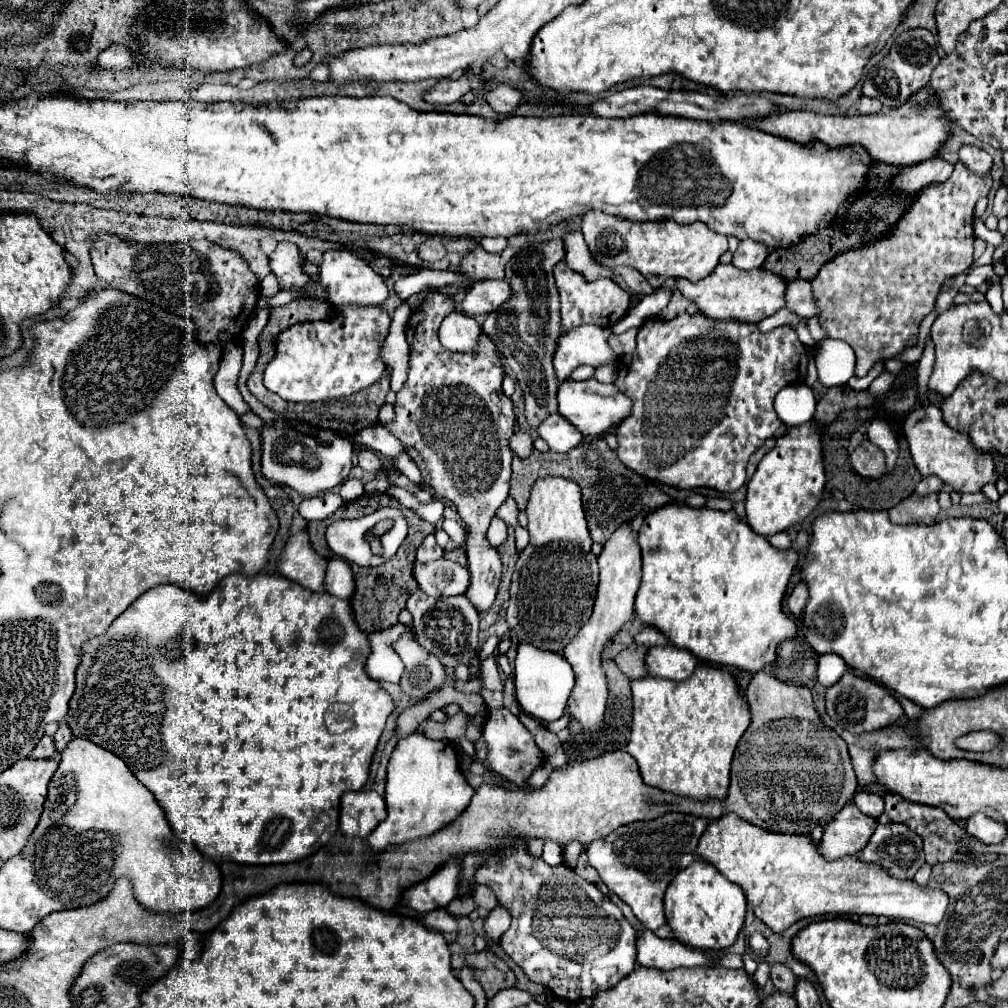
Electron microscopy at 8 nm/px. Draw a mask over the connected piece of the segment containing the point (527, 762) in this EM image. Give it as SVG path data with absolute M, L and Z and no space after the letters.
M508 707L490 709L482 727L482 739L488 747L488 755L484 765L498 771L504 779L516 783L516 787L528 787L528 777L544 763L544 753L536 745L534 735L516 719L516 715Z

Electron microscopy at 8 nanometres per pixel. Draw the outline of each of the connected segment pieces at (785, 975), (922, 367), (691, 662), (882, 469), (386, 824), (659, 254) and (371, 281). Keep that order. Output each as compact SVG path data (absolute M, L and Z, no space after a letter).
M774 963L772 971L770 971L770 979L774 981L776 989L782 993L794 993L796 987L796 975L792 973L790 967L786 967L784 963Z
M929 335L925 341L925 347L923 350L922 357L917 364L916 371L917 371L917 379L918 379L918 386L919 389L919 400L923 402L927 398L927 383L930 375L933 371L933 365L935 362L935 345Z
M652 647L646 655L646 675L670 681L684 681L692 675L698 659L686 649Z
M862 441L850 455L851 466L858 475L880 479L886 473L886 455L870 441Z
M416 733L400 739L388 761L384 793L388 817L368 835L366 841L368 849L372 849L370 853L376 857L378 853L384 853L388 845L402 845L406 841L434 835L464 813L474 793L476 791L466 783L458 769L456 749L450 741L432 741Z
M592 211L582 217L582 233L596 261L602 261L602 265L608 267L630 265L638 269L652 283L652 287L660 287L666 279L674 277L700 281L714 271L720 261L720 255L728 251L728 239L720 237L718 233L712 233L704 223L634 223L606 215L602 211Z
M328 251L320 265L318 283L324 287L326 297L334 305L356 305L356 307L370 307L370 305L384 305L388 299L388 287L384 279L372 271L372 267L348 251Z

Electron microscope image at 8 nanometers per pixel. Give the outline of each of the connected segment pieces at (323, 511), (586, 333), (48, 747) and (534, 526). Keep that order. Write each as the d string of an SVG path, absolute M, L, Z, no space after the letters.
M334 491L316 495L316 497L308 497L300 503L300 515L306 521L316 521L316 519L328 519L332 513L336 513L340 507L344 505L342 497Z
M580 325L572 329L572 333L560 337L554 353L554 373L558 383L570 379L570 373L580 365L612 365L616 361L616 353L608 345L610 335L610 327Z
M44 735L44 737L38 741L38 745L34 747L34 751L30 753L32 759L50 759L50 757L54 757L54 755L56 755L56 747L54 747L52 737L48 737L48 735Z
M562 477L540 479L532 487L526 513L530 543L516 561L506 621L520 643L560 651L588 621L598 585L598 565L590 551L592 539L584 519L580 487Z

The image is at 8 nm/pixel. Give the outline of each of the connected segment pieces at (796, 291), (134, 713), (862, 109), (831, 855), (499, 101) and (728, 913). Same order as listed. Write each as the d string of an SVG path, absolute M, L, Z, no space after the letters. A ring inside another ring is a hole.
M788 281L786 291L784 291L784 299L786 299L786 309L790 309L792 313L796 313L800 317L814 317L816 315L816 307L812 305L808 281Z
M232 573L208 595L196 595L178 585L158 585L142 593L120 617L116 617L104 635L94 637L88 645L84 645L84 657L80 669L76 671L76 693L72 695L66 723L70 725L74 737L82 735L118 755L130 767L134 777L156 797L170 827L184 833L184 839L194 843L210 861L236 861L246 865L300 861L312 855L320 845L319 838L311 830L317 813L326 811L332 821L338 823L342 793L350 789L358 791L368 781L372 755L384 731L386 719L394 709L392 697L378 681L364 673L366 655L368 637L358 629L348 601L328 593L312 593L282 575L248 577L244 573ZM336 701L348 703L354 709L354 727L342 735L328 733L322 719L324 711Z
M862 97L860 105L858 105L858 113L880 113L882 111L882 103L870 97Z
M854 803L840 809L832 821L826 825L824 837L820 841L820 853L826 859L838 859L844 855L856 855L872 837L878 821L864 815Z
M498 85L496 89L492 89L486 95L486 101L490 103L490 107L498 113L512 113L516 111L516 107L522 101L522 95L518 89L510 87L510 85Z
M696 857L694 863L682 869L668 885L664 909L668 925L674 929L678 941L692 945L696 949L718 951L730 947L736 941L746 917L746 895L740 885L728 881L708 861Z

